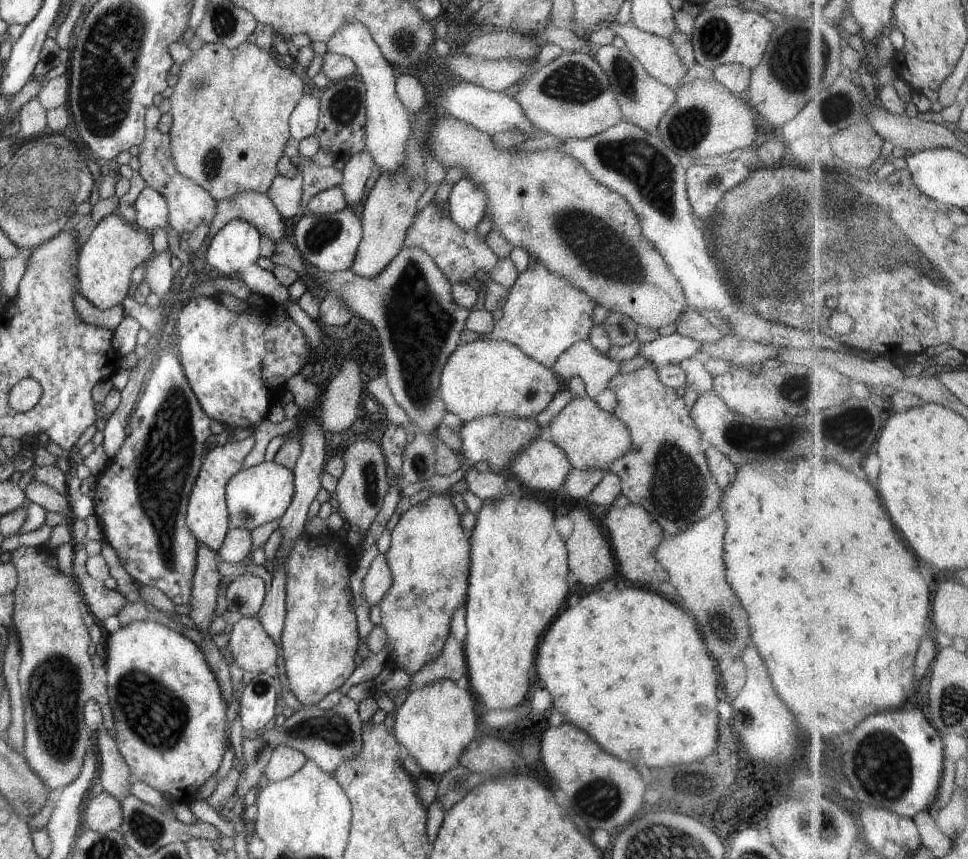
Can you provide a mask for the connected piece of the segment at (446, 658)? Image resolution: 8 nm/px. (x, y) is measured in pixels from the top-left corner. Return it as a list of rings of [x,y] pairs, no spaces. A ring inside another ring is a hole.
[[[449,632],[439,656],[427,661],[416,673],[410,675],[409,684],[405,690],[407,692],[414,691],[437,679],[447,679],[454,682],[465,674],[466,664],[462,643]]]

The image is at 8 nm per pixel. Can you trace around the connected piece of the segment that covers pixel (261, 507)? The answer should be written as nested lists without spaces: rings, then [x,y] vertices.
[[[263,461],[256,466],[237,471],[227,481],[225,502],[228,528],[245,527],[249,532],[256,526],[280,518],[289,506],[294,493],[293,473],[273,461]]]

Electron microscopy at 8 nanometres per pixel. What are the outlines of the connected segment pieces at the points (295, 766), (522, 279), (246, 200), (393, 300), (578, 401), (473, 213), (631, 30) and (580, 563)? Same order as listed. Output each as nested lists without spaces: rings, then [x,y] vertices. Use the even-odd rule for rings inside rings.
[[[283,744],[276,745],[270,752],[263,773],[269,783],[280,781],[299,770],[305,761],[306,758],[302,752]]]
[[[531,259],[531,262],[518,273],[515,282],[508,288],[505,304],[501,308],[501,319],[494,321],[493,330],[486,337],[496,341],[507,341],[535,362],[550,368],[557,357],[574,342],[588,338],[589,328],[593,324],[590,314],[595,304],[596,302],[589,298],[585,291],[571,286],[567,279],[547,270],[539,261]]]
[[[242,190],[229,198],[217,201],[207,236],[211,238],[224,224],[233,219],[247,221],[259,234],[269,237],[274,244],[285,235],[285,220],[266,193]]]
[[[402,249],[385,265],[385,268],[374,277],[363,278],[356,275],[351,269],[344,271],[319,271],[310,269],[309,275],[315,282],[322,285],[327,293],[335,293],[341,297],[342,304],[361,319],[372,324],[374,334],[379,338],[381,356],[383,356],[383,370],[387,388],[391,391],[395,402],[405,411],[409,422],[415,425],[414,435],[405,443],[402,450],[401,471],[403,484],[413,484],[427,480],[435,474],[435,451],[432,433],[441,424],[441,417],[445,414],[445,403],[438,393],[441,369],[447,357],[459,344],[459,332],[465,328],[465,318],[469,311],[458,307],[451,294],[451,283],[437,268],[433,259],[419,249]]]
[[[587,396],[571,399],[551,419],[545,437],[565,451],[573,469],[607,471],[609,465],[630,447],[630,434],[623,422],[613,413],[599,408]]]
[[[463,177],[452,186],[445,202],[450,219],[461,230],[469,230],[483,218],[486,196],[481,187]]]
[[[613,21],[606,25],[623,39],[624,48],[641,63],[649,76],[672,88],[683,78],[687,68],[680,61],[669,38],[646,33],[630,22],[620,25]]]
[[[573,509],[567,513],[566,518],[571,524],[572,531],[570,532],[564,545],[567,551],[568,570],[571,571],[582,586],[593,586],[601,582],[601,580],[609,580],[615,566],[613,566],[613,552],[608,540],[599,531],[599,527],[591,521],[587,510]]]

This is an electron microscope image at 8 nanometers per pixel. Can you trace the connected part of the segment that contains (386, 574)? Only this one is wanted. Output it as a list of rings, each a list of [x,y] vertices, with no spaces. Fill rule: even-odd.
[[[379,553],[371,560],[367,572],[362,578],[362,597],[369,606],[378,604],[391,583],[392,576],[386,558]]]

